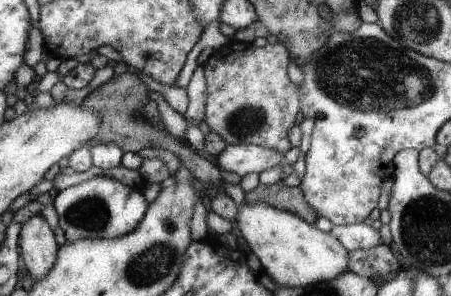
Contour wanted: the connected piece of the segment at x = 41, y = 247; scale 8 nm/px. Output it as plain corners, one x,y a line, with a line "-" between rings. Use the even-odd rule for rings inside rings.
36,215
23,226
21,247
31,277
42,280
53,271
58,259
54,226
44,215

